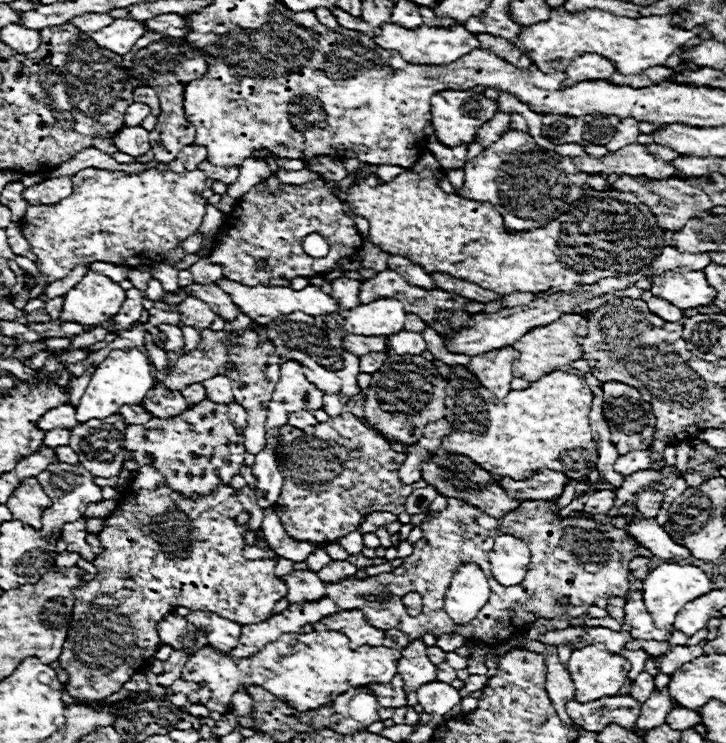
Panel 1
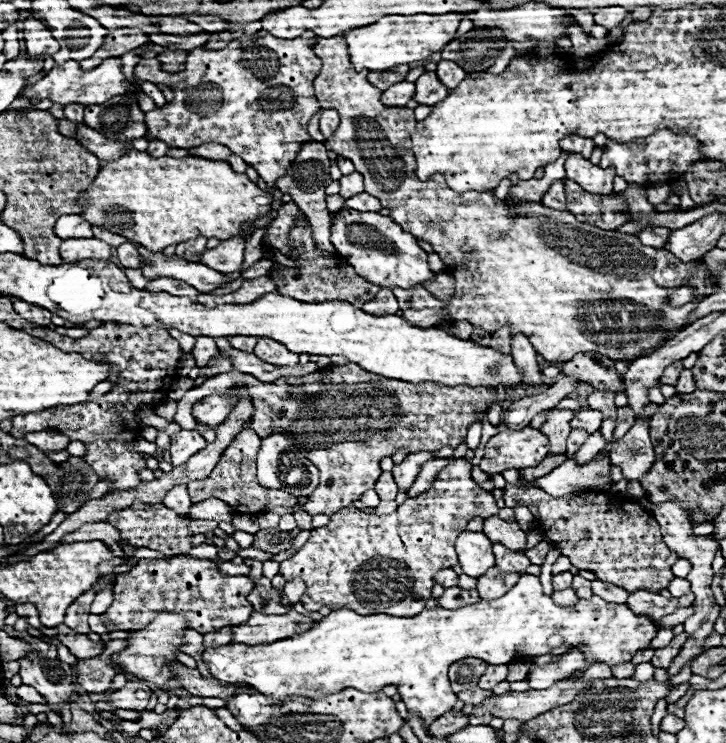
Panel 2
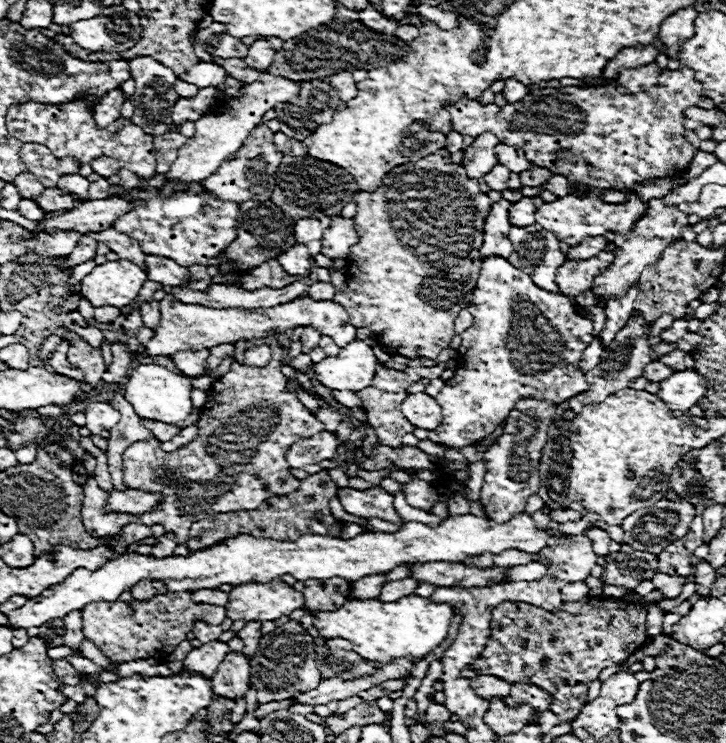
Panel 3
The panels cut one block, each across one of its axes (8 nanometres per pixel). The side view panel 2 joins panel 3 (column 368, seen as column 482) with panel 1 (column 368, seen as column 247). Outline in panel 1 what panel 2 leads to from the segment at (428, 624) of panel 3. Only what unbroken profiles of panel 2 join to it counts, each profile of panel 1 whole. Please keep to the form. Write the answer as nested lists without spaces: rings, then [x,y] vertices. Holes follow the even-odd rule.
[[[310,632],[310,634],[282,634],[282,638],[270,646],[264,646],[258,654],[244,658],[244,660],[230,660],[222,656],[220,652],[204,646],[194,656],[188,658],[188,662],[182,668],[182,678],[186,680],[204,680],[210,686],[210,700],[204,704],[208,710],[224,714],[230,708],[232,696],[238,692],[240,686],[248,690],[250,686],[262,686],[268,692],[272,692],[276,698],[286,702],[288,706],[302,710],[316,710],[324,704],[330,704],[338,694],[344,694],[350,686],[368,686],[370,682],[390,682],[396,674],[396,660],[398,654],[392,648],[386,646],[360,646],[356,650],[348,648],[348,638],[340,632]]]

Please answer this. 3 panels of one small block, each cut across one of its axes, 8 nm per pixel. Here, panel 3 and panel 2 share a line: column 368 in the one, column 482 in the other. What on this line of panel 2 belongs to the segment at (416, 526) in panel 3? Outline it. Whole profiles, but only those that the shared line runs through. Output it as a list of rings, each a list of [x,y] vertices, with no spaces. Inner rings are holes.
[[[460,532],[456,538],[456,552],[464,574],[472,578],[480,578],[494,566],[492,542],[484,536],[484,532]]]

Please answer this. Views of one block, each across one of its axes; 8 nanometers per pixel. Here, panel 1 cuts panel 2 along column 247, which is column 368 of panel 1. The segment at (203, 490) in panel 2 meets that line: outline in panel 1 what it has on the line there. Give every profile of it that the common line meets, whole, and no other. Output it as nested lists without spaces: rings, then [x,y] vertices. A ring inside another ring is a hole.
[[[344,412],[330,420],[334,422],[332,438],[324,440],[308,436],[294,426],[284,426],[278,448],[284,486],[274,512],[290,538],[314,546],[334,542],[358,530],[370,512],[404,512],[406,498],[414,490],[398,478],[398,468],[406,460],[404,452],[394,452],[386,438],[364,426],[354,414]]]

